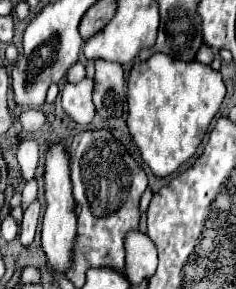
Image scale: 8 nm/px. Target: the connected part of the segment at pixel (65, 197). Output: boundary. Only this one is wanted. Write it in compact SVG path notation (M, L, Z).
M51 142L45 150L45 200L47 208L43 214L43 232L41 242L43 250L49 258L49 264L57 272L67 272L71 264L71 248L75 242L75 200L71 192L71 176L69 176L69 154L61 142Z

